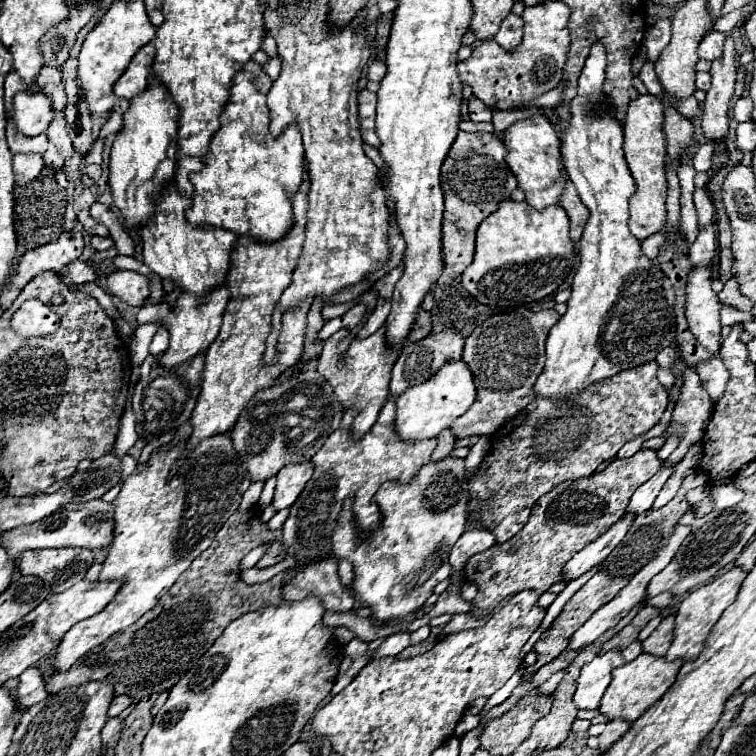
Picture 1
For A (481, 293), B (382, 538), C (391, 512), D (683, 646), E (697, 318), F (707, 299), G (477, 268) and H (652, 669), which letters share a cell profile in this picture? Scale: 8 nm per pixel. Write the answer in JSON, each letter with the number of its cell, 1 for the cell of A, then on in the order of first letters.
{"A":1,"B":2,"C":2,"D":3,"E":4,"F":4,"G":1,"H":5}

